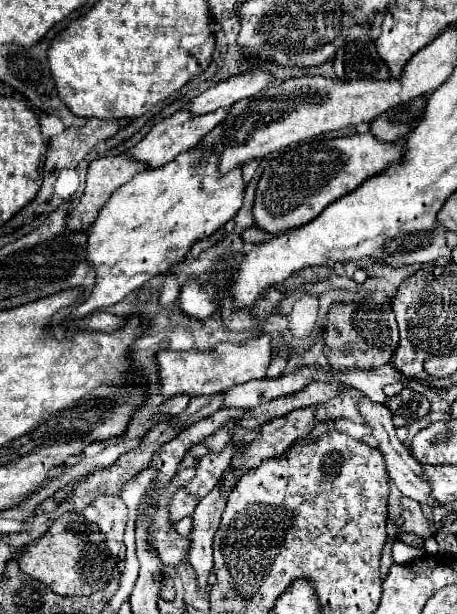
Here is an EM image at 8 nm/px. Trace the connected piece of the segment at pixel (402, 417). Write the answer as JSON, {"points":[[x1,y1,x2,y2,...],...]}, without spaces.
{"points":[[405,387,396,397,389,399,389,409,393,413,395,427,404,427,429,413,429,401,423,395,415,393,414,389]]}

